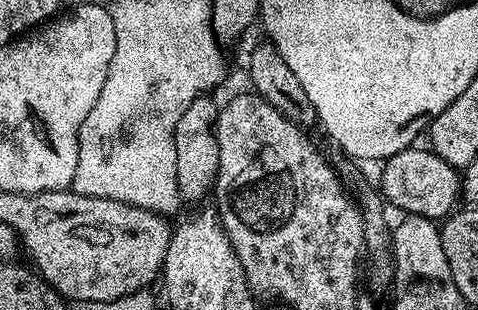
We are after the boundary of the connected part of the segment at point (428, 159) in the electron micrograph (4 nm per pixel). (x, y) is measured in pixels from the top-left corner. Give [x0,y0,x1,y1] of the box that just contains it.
[380,147,462,221]

